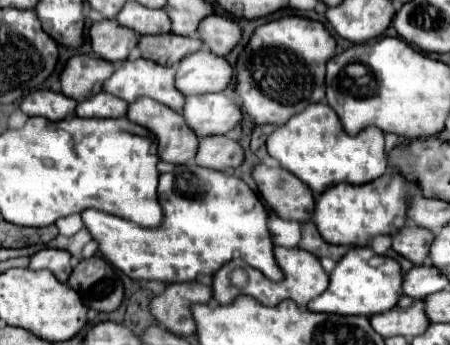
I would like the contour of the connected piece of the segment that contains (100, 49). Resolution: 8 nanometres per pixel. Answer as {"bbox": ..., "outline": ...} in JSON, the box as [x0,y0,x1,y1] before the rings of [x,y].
{"bbox":[89,20,137,62],"outline":[[[101,20],[101,22],[95,22],[91,28],[89,28],[89,40],[91,40],[91,48],[93,52],[103,58],[103,60],[109,60],[109,62],[119,62],[119,60],[125,60],[127,54],[137,46],[137,34],[125,26],[119,26],[117,20]]]}

